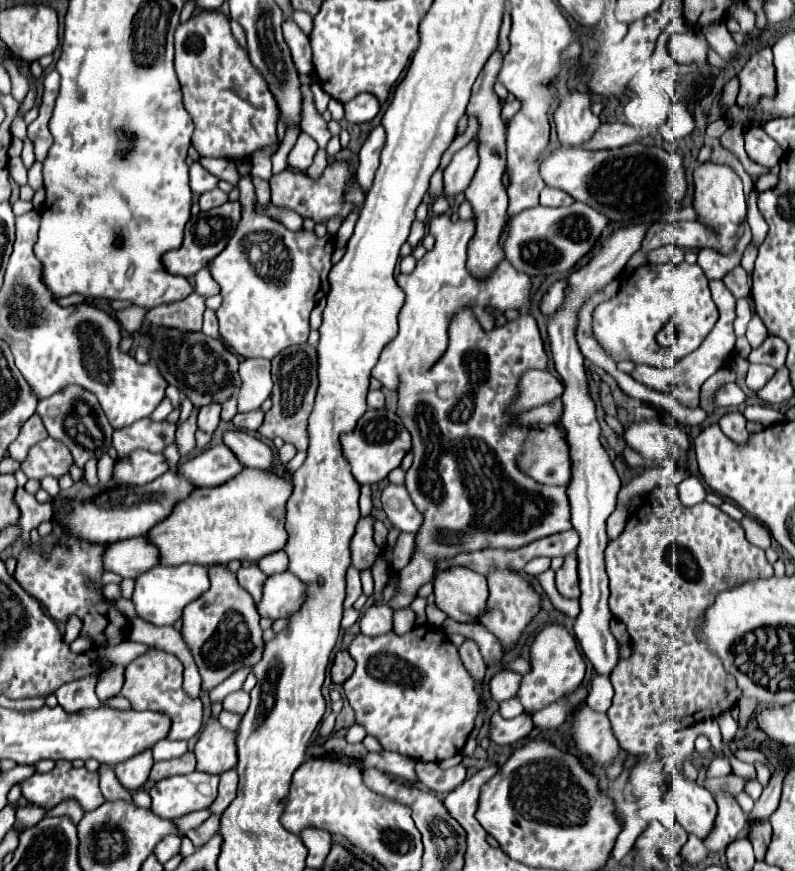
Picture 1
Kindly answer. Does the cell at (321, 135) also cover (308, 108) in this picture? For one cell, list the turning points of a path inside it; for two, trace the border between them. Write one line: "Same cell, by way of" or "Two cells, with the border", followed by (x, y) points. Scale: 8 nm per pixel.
Same cell, by way of (319, 134)

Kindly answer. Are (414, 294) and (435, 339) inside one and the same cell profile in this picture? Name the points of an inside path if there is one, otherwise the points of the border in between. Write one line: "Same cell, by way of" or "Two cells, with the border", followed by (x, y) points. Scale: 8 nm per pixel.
Same cell, by way of (425, 317)

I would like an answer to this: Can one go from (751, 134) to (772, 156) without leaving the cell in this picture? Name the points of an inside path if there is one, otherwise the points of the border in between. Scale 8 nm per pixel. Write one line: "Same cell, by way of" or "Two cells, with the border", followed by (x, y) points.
Same cell, by way of (755, 152)

